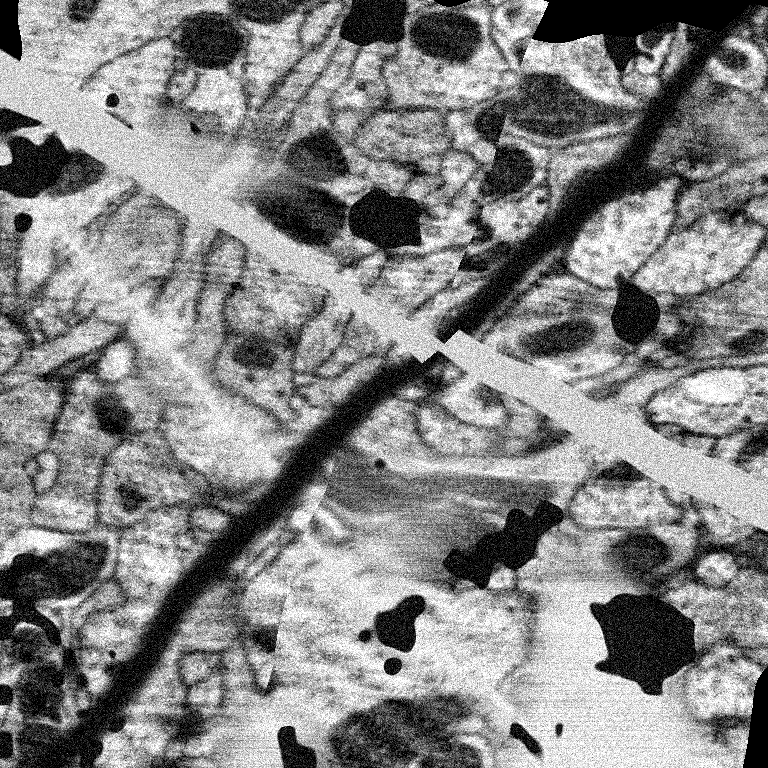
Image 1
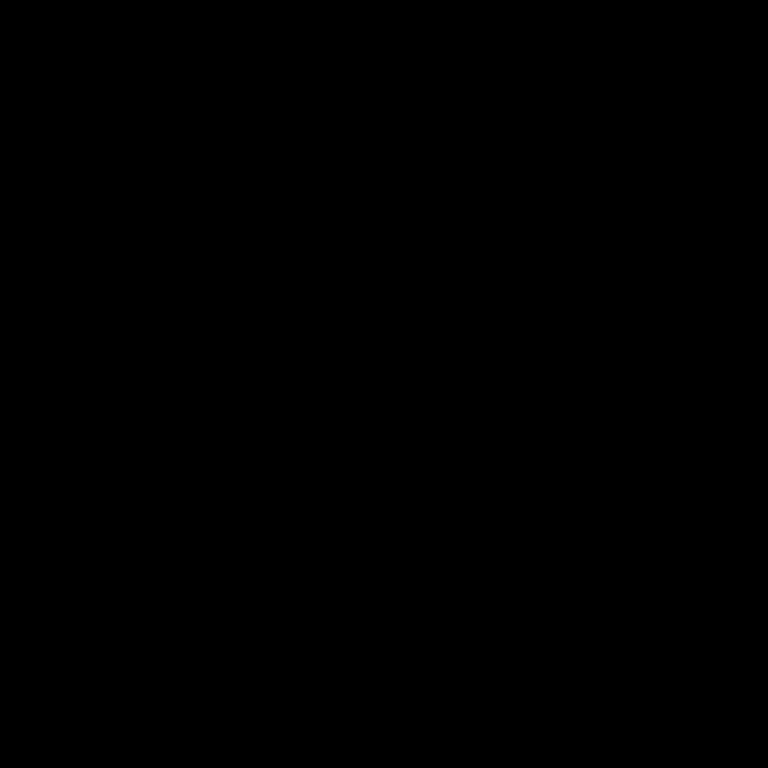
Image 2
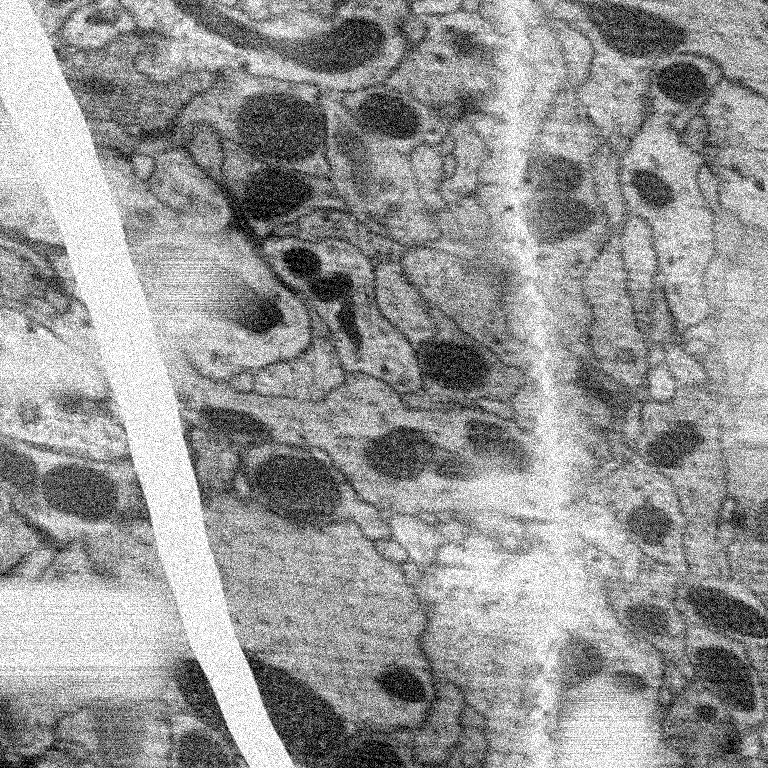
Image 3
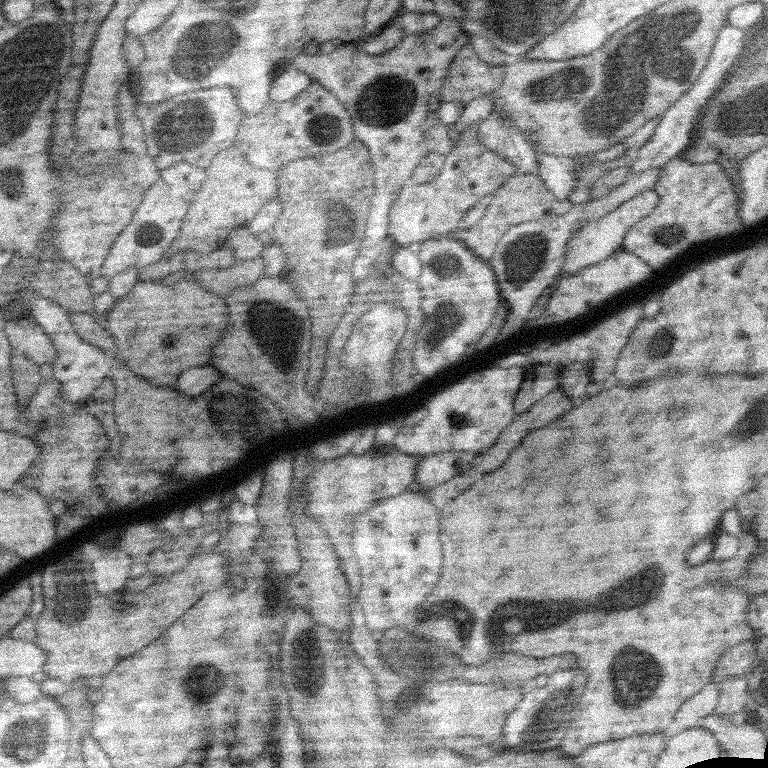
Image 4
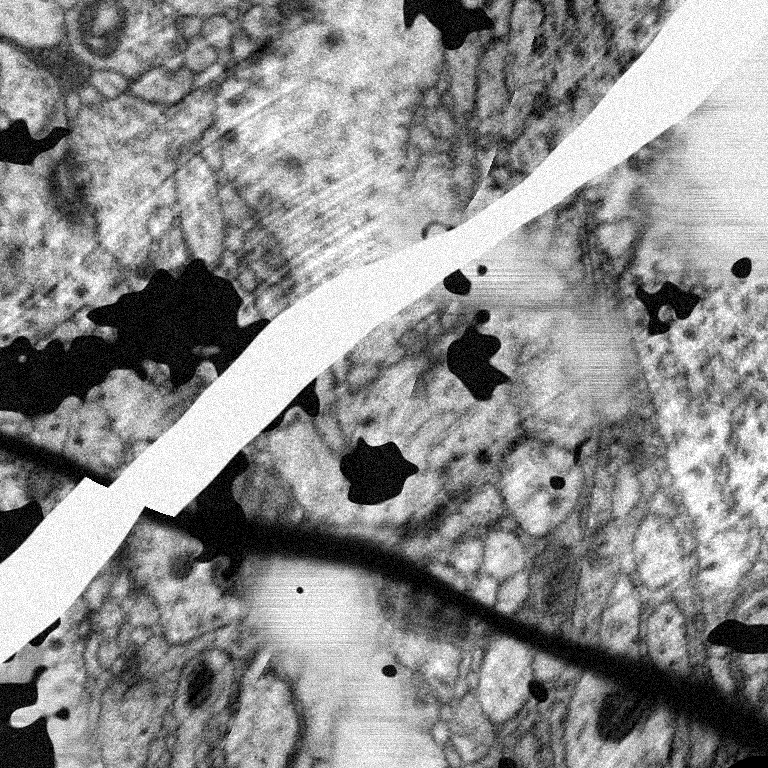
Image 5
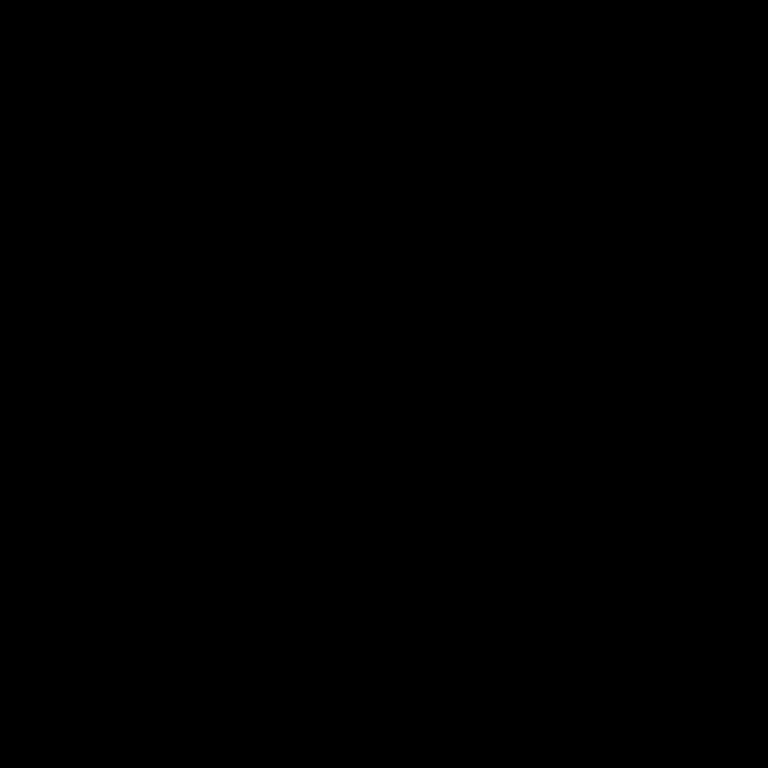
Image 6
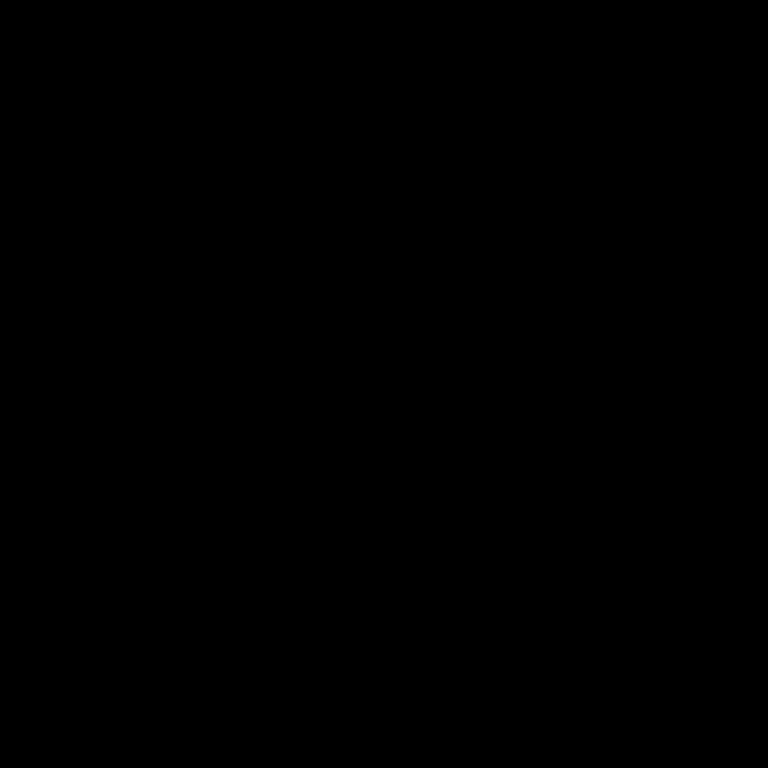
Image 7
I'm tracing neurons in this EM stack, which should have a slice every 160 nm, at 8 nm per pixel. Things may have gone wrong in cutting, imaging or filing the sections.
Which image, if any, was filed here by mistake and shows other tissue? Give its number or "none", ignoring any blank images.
5

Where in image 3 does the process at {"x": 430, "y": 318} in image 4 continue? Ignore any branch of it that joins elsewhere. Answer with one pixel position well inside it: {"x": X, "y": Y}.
{"x": 340, "y": 282}

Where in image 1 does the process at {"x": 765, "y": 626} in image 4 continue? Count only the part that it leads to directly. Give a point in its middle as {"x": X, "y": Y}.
{"x": 723, "y": 683}

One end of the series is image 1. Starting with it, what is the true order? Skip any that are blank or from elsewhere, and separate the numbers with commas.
1, 3, 4

